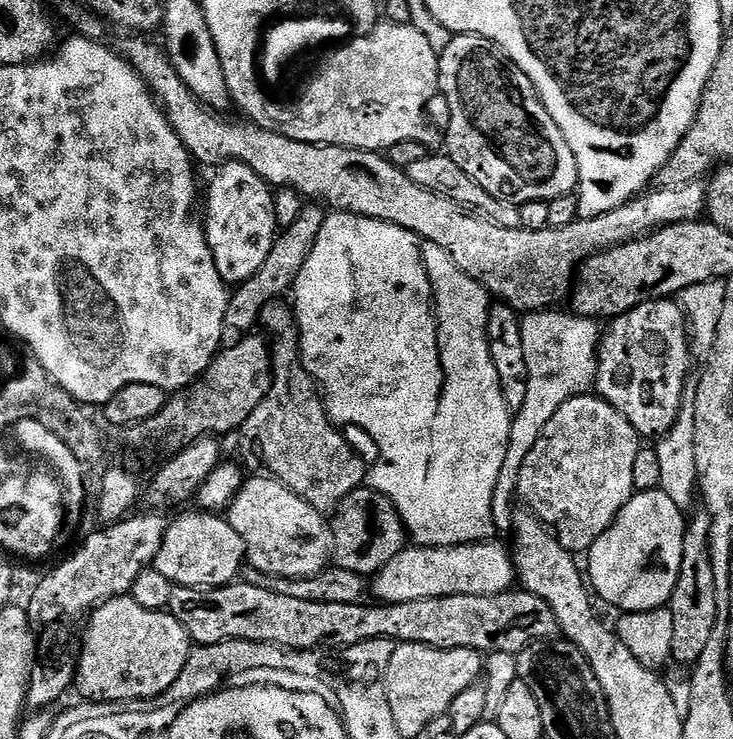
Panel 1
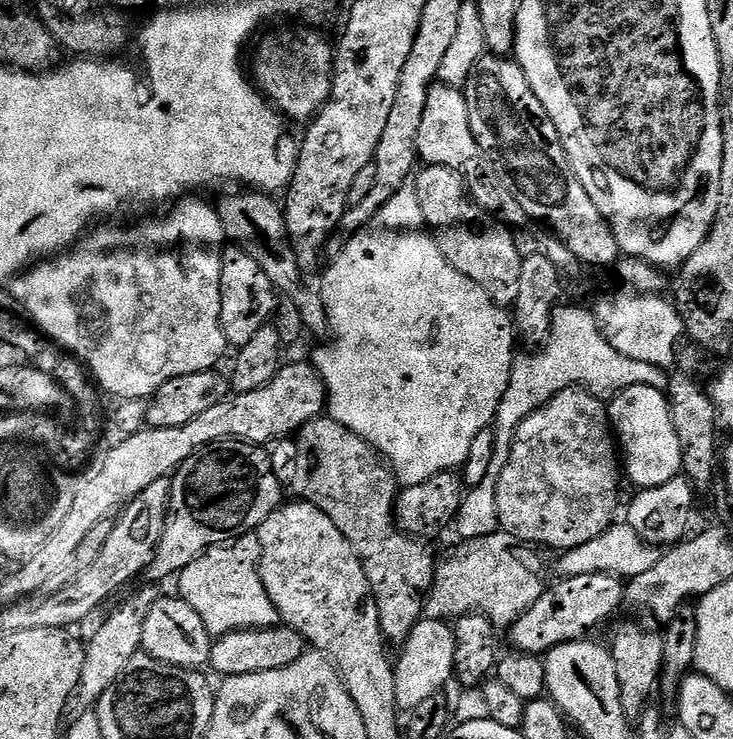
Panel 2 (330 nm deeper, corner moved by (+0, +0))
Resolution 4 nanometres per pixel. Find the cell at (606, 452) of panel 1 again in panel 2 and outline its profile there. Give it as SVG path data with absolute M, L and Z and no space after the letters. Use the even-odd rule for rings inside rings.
M587 388L562 390L557 396L550 398L550 402L546 402L534 414L530 414L530 418L526 418L526 422L522 422L522 426L518 426L518 430L514 434L514 442L510 450L510 462L506 462L506 466L502 469L502 478L498 478L498 490L496 491L501 529L511 534L521 545L541 544L544 548L560 548L559 550L586 546L586 542L594 542L594 538L598 538L598 534L602 534L605 530L611 528L617 519L618 507L615 499L621 477L622 460L618 455L617 439L609 420L605 401L599 396L593 396Z

